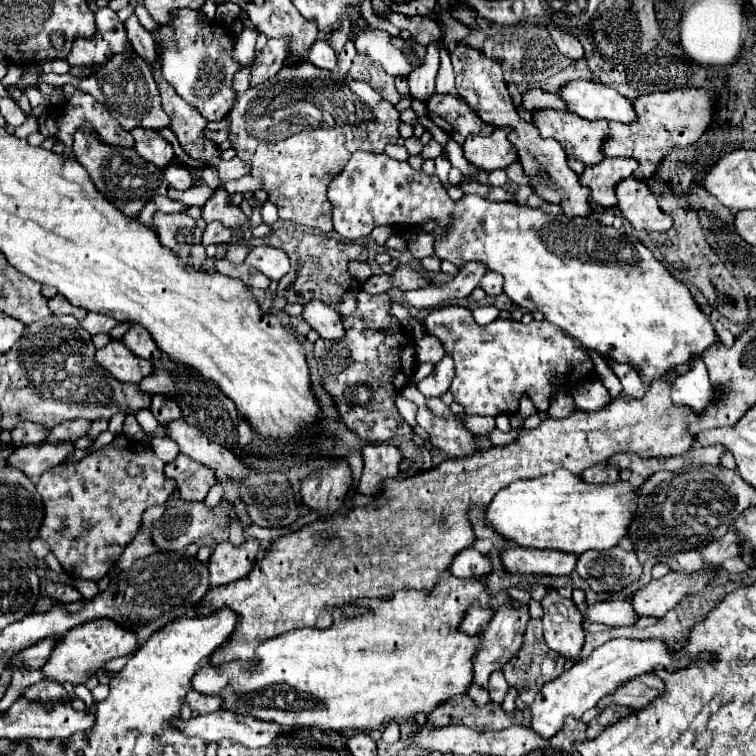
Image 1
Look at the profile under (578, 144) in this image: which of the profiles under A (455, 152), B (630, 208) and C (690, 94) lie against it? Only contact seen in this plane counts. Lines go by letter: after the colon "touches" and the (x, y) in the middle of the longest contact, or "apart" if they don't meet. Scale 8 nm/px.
A: apart
B: apart
C: touches (603, 141)

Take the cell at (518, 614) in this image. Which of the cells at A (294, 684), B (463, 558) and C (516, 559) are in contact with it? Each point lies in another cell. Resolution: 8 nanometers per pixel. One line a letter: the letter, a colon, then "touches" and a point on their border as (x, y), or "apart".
A: touches (472, 663)
B: apart
C: apart

